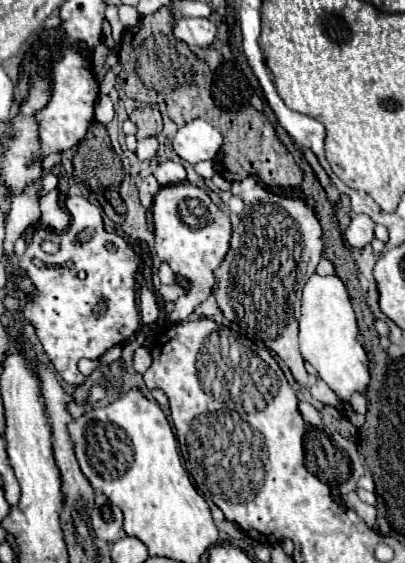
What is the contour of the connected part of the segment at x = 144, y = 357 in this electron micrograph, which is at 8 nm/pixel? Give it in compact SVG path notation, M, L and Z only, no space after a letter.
M137 348L133 354L133 368L137 374L143 374L143 368L151 366L151 354L147 348Z

